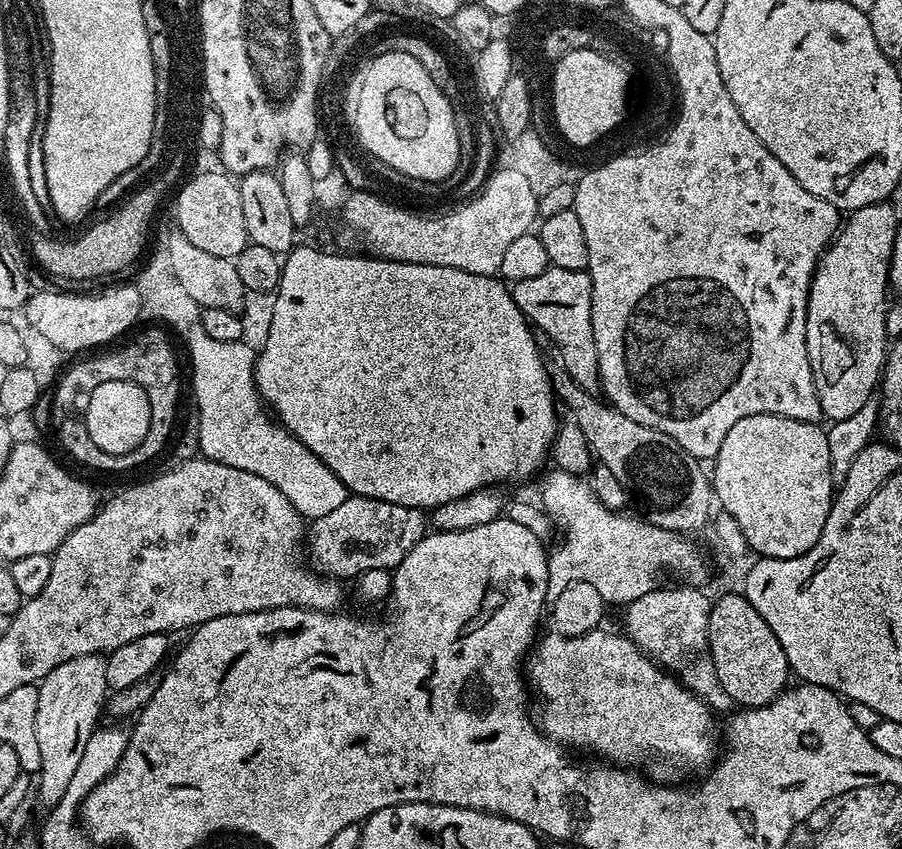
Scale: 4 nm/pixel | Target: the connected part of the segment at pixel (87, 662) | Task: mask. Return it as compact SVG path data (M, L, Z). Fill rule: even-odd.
M100 654L62 662L62 666L54 666L54 670L50 670L50 674L40 681L38 715L34 723L42 753L42 766L38 773L40 800L45 806L58 803L62 794L66 794L66 786L70 786L70 778L78 767L78 761L82 759L86 742L90 742L101 723L100 712L102 716L102 705L109 692L106 659Z

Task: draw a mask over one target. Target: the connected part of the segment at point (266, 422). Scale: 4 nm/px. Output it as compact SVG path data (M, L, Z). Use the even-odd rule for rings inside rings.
M201 326L189 329L186 339L188 356L192 359L192 396L196 399L194 413L198 420L199 455L206 460L222 462L222 466L234 466L234 470L247 470L250 474L258 474L258 478L266 478L270 486L282 490L290 506L308 522L325 517L345 502L350 493L342 478L338 478L338 474L334 474L334 470L330 470L330 466L326 466L326 462L315 456L297 436L289 434L283 424L273 419L261 400L256 388L257 349L252 349L244 340L218 342Z

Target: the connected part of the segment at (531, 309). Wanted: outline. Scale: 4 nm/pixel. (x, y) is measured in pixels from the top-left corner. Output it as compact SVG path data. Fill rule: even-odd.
M549 266L534 278L522 278L511 285L510 291L518 310L529 324L540 328L551 343L560 348L565 370L584 391L599 397L600 371L598 370L598 346L594 346L594 322L592 321L592 283L587 271L562 270Z

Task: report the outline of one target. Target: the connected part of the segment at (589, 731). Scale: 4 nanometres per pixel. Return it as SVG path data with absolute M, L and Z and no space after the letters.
M599 626L581 637L564 637L548 630L531 649L526 660L526 680L531 691L540 695L538 724L544 735L565 749L585 748L600 756L596 758L601 761L628 770L635 769L635 764L657 764L676 772L707 769L718 756L718 724L716 728L713 710L628 636L603 630Z

